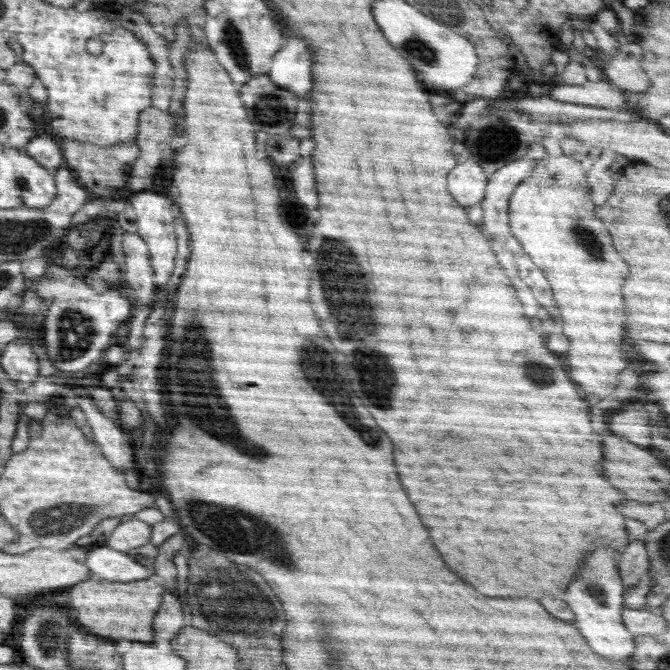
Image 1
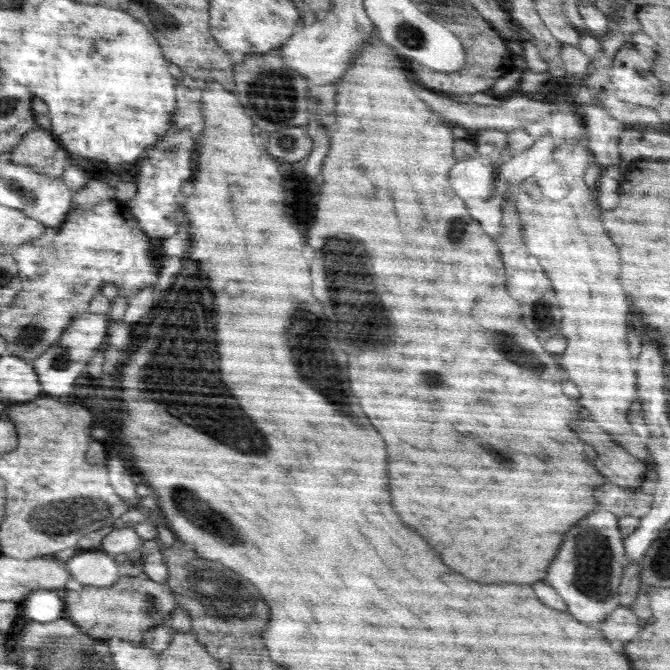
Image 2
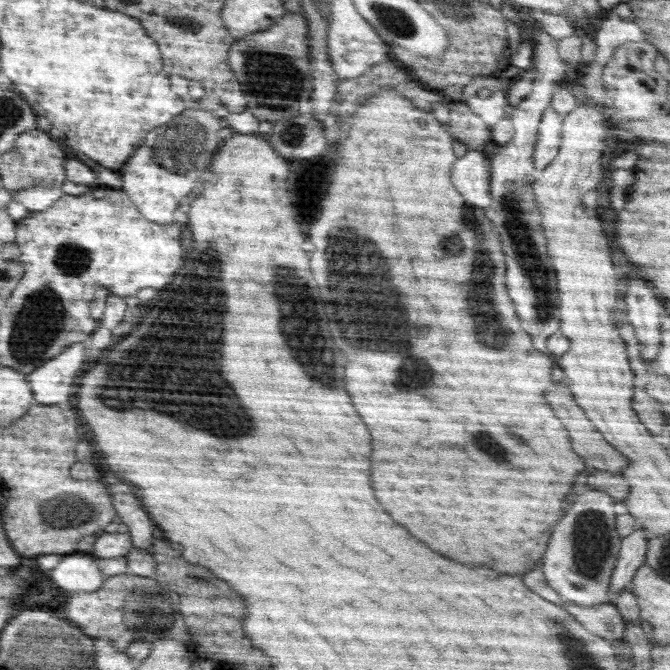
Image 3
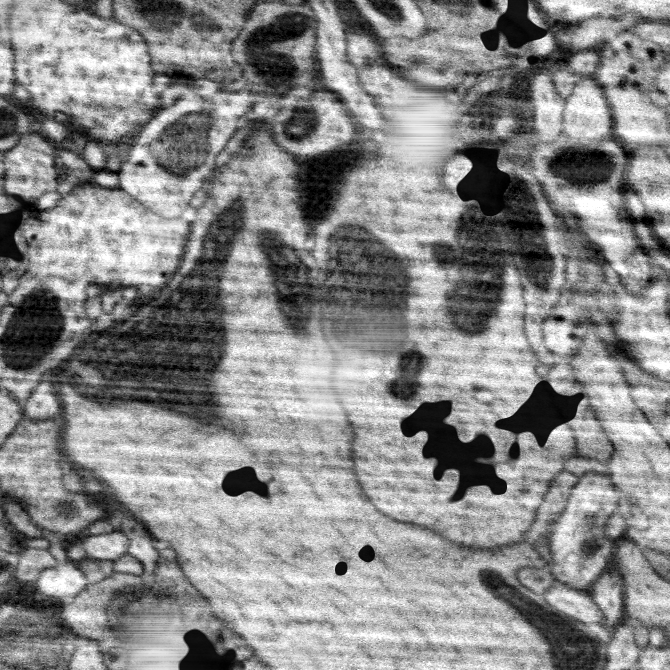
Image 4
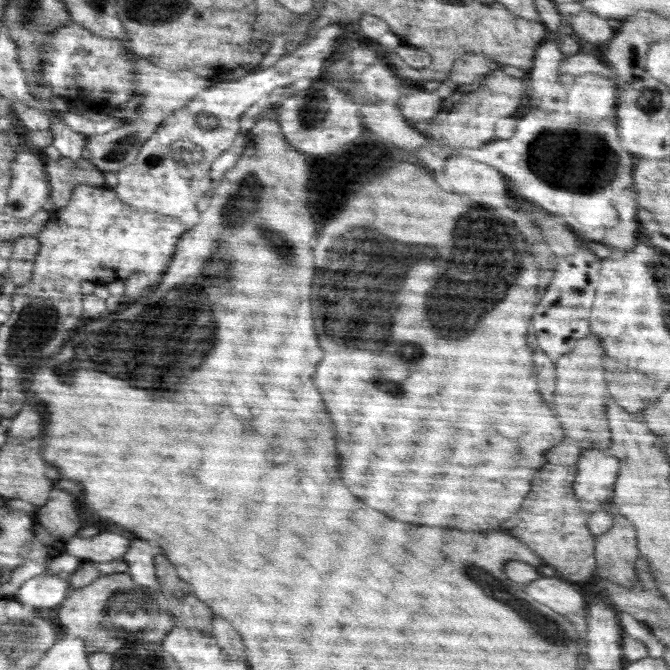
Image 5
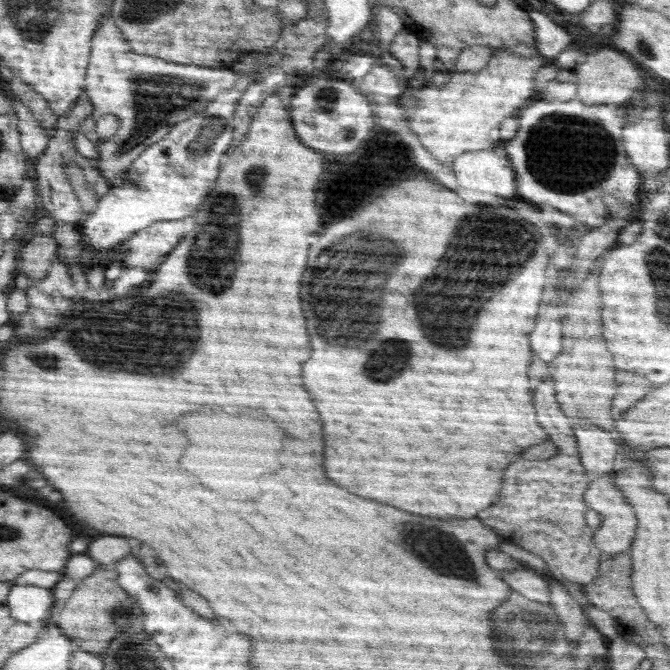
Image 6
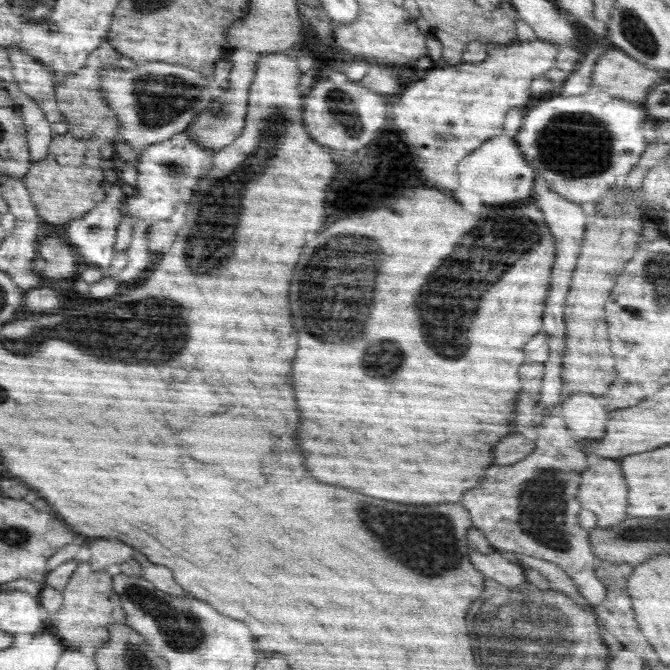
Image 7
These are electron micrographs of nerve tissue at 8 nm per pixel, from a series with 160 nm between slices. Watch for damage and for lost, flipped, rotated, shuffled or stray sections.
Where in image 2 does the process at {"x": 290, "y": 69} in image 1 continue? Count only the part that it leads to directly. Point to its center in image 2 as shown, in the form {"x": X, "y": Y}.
{"x": 322, "y": 52}

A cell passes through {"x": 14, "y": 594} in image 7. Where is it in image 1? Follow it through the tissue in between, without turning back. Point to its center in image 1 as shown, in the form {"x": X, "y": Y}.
{"x": 105, "y": 564}

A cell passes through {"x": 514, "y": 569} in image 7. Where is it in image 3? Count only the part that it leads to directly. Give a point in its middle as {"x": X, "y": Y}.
{"x": 604, "y": 620}

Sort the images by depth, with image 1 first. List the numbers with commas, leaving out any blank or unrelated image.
1, 2, 3, 4, 5, 6, 7

